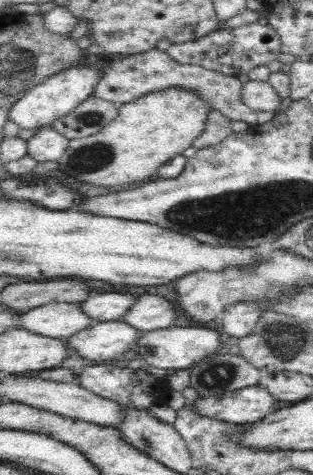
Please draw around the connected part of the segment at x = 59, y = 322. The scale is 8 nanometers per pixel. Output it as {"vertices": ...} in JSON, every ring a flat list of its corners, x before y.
{"vertices":[[51,302,19,314,20,328,44,337,66,340,94,325,78,303]]}

